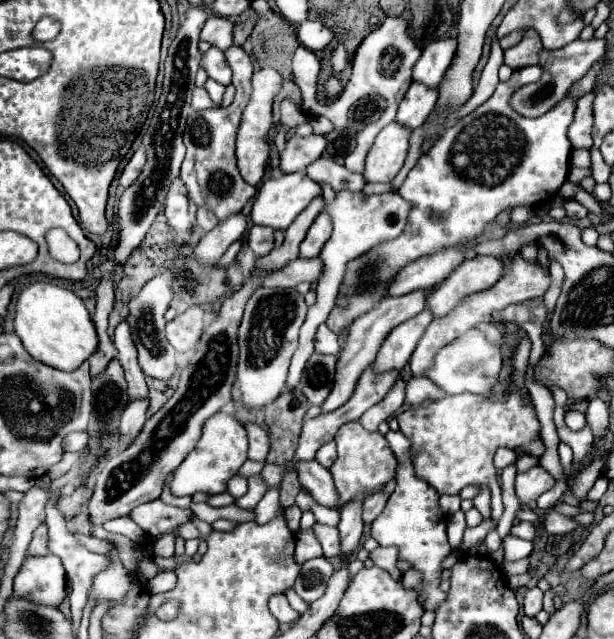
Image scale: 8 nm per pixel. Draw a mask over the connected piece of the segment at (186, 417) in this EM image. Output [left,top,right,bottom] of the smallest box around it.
[87,198,325,526]

